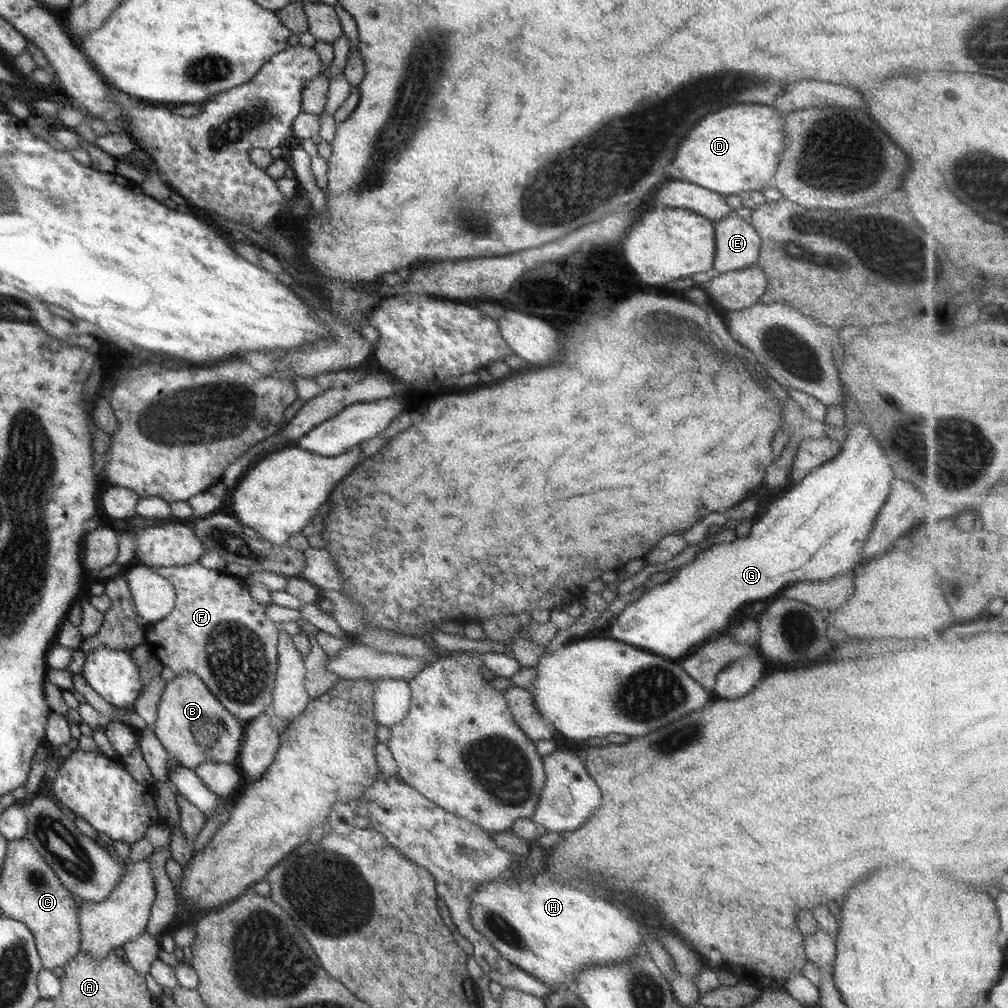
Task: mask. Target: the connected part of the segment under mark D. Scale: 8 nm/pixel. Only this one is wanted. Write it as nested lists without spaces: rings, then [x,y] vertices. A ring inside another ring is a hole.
[[[738,104],[726,110],[720,110],[716,114],[710,114],[702,120],[702,124],[698,124],[688,134],[686,142],[680,145],[674,166],[684,180],[725,197],[748,192],[748,190],[764,190],[771,184],[785,149],[785,144],[782,142],[785,138],[783,115],[774,107],[755,104],[742,104],[742,106]]]

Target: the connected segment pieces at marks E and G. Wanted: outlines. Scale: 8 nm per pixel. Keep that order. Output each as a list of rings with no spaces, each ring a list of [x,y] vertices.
[[[733,211],[726,218],[714,221],[714,227],[716,252],[713,268],[718,274],[757,264],[761,238],[748,221]]]
[[[856,423],[846,429],[841,454],[834,460],[812,468],[802,482],[788,486],[777,495],[766,514],[752,524],[747,535],[730,543],[716,544],[699,551],[692,563],[683,566],[671,580],[644,592],[608,626],[610,636],[618,642],[646,650],[647,653],[680,662],[692,654],[692,648],[700,646],[716,633],[728,630],[732,614],[743,606],[761,599],[773,599],[787,587],[800,581],[828,580],[854,570],[862,563],[863,548],[874,530],[879,512],[890,495],[893,478],[886,451],[874,438],[868,426]]]

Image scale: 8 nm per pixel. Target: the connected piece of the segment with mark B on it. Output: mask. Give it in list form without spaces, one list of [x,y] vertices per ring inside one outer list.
[[[185,672],[166,681],[161,704],[156,706],[157,719],[152,729],[169,756],[179,760],[179,764],[187,769],[195,769],[206,761],[226,762],[235,764],[243,745],[245,735],[245,723],[234,718],[222,703],[206,688],[206,685],[193,672]]]

